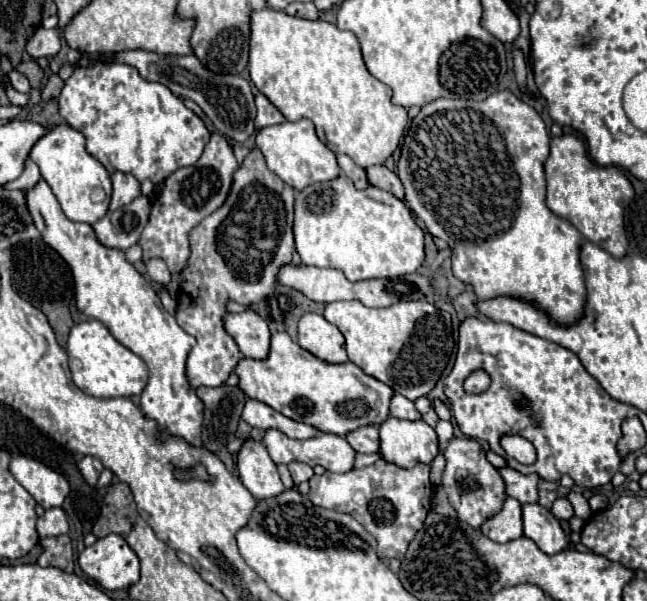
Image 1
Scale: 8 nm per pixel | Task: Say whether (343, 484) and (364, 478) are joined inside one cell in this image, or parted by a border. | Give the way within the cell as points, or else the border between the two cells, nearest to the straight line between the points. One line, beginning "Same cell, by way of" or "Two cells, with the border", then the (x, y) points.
Same cell, by way of (354, 480)

